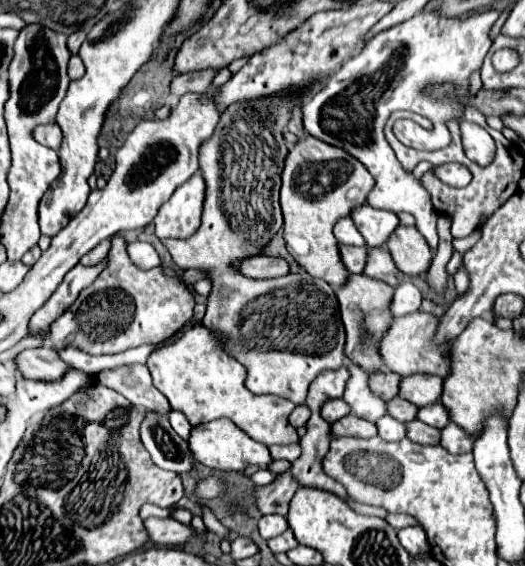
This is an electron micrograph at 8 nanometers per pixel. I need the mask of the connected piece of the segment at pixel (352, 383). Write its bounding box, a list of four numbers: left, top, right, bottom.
[343,361,387,421]

